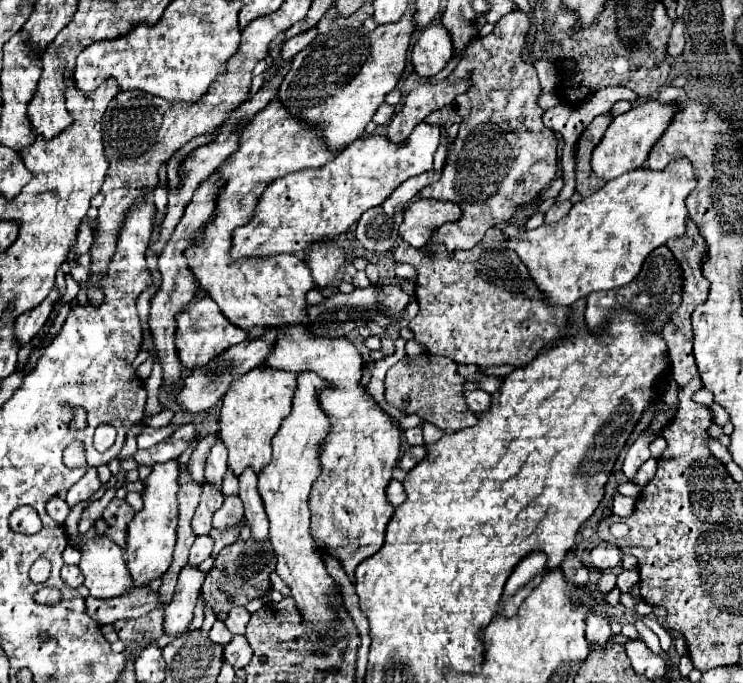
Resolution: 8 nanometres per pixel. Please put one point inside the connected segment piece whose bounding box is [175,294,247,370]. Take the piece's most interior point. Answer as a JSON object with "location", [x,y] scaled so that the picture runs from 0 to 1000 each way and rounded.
{"location":[272,486]}

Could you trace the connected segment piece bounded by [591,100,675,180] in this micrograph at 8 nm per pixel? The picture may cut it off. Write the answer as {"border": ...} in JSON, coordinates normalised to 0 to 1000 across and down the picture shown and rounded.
{"border":[[[865,149],[852,155],[847,164],[828,170],[825,179],[820,182],[814,199],[809,208],[801,214],[795,225],[795,246],[798,252],[812,261],[812,264],[825,264],[847,249],[863,246],[871,234],[871,225],[882,214],[882,208],[890,202],[890,196],[898,190],[903,173],[906,173],[908,158],[906,155],[890,155],[887,149]]]}

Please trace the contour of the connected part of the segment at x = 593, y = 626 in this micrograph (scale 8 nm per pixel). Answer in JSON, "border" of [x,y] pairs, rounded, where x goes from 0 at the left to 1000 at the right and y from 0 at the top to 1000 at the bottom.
{"border":[[[795,899],[795,905],[790,908],[790,937],[798,940],[801,946],[814,946],[820,940],[820,931],[822,931],[822,919],[817,902]]]}

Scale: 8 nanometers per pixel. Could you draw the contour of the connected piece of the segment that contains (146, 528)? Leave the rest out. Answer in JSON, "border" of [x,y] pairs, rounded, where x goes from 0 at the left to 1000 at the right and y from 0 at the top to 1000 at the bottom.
{"border":[[[227,673],[222,679],[209,679],[203,694],[192,703],[195,714],[192,744],[179,755],[171,779],[171,802],[168,802],[168,823],[176,837],[182,858],[195,858],[211,843],[219,843],[233,820],[236,802],[236,773],[238,773],[238,717],[241,717],[241,697],[244,697],[241,673]]]}

